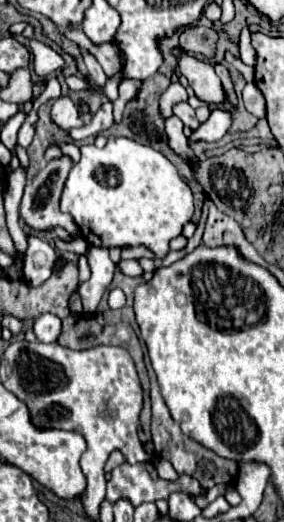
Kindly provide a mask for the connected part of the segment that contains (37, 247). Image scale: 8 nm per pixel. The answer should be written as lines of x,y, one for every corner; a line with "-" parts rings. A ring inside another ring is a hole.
28,237
28,251
24,259
24,281
30,287
42,285
52,275
54,261
56,261
56,253
46,241

